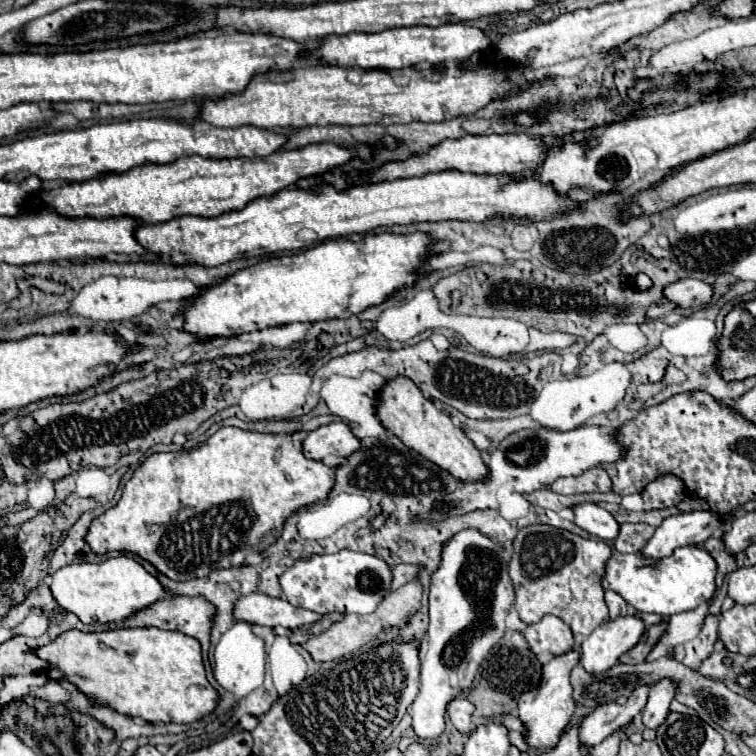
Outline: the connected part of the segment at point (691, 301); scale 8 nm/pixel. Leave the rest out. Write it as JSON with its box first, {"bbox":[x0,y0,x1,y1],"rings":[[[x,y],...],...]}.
{"bbox":[663,278,711,308],"rings":[[[683,278],[663,288],[663,296],[681,308],[699,308],[711,300],[711,294],[711,284],[695,278]]]}

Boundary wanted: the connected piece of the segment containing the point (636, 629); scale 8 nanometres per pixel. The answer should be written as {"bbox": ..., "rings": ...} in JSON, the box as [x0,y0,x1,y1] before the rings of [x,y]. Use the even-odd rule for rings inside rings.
{"bbox":[581,614,645,674],"rings":[[[633,614],[621,616],[613,622],[603,622],[587,638],[581,640],[581,666],[589,674],[599,674],[617,664],[619,656],[631,650],[641,634],[645,624]]]}

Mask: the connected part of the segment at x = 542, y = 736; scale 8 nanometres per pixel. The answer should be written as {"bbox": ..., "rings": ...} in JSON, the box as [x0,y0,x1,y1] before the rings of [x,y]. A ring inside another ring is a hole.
{"bbox":[519,646,579,750],"rings":[[[573,646],[571,650],[563,652],[561,656],[555,656],[547,664],[543,664],[539,686],[521,694],[521,698],[519,698],[519,718],[529,728],[529,736],[527,736],[529,746],[539,748],[539,750],[553,748],[553,744],[557,744],[557,740],[559,740],[559,734],[571,722],[571,716],[573,716],[573,710],[575,710],[575,700],[573,700],[573,686],[569,682],[569,674],[577,664],[579,664],[579,648]]]}

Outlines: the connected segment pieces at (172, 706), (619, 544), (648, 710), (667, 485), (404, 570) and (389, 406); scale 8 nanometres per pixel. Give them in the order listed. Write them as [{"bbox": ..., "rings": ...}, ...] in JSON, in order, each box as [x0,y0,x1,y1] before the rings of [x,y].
[{"bbox":[31,628,219,724],"rings":[[[115,628],[103,632],[81,632],[67,630],[61,632],[53,642],[37,646],[31,650],[41,660],[49,664],[49,670],[57,670],[63,678],[83,692],[95,706],[107,706],[119,714],[139,716],[145,722],[175,722],[189,724],[205,714],[213,712],[219,696],[215,688],[205,678],[205,668],[201,662],[201,646],[191,636],[181,632],[167,632],[159,628]]]},{"bbox":[613,524,655,552],"rings":[[[623,524],[613,546],[617,552],[641,552],[653,532],[655,528],[649,524]]]},{"bbox":[643,678,677,730],"rings":[[[663,678],[651,686],[649,700],[643,710],[643,724],[647,728],[655,730],[659,724],[665,722],[665,718],[669,714],[669,704],[675,698],[675,694],[677,694],[677,688],[675,688],[673,678]]]},{"bbox":[641,474,685,510],"rings":[[[665,474],[649,482],[641,496],[645,502],[645,510],[677,506],[685,498],[685,482],[673,474]]]},{"bbox":[391,564,419,590],"rings":[[[399,564],[399,566],[395,566],[395,568],[393,568],[391,588],[393,588],[393,590],[397,590],[397,588],[401,588],[403,584],[411,582],[411,580],[415,578],[417,570],[419,570],[419,566],[411,566],[411,564]]]},{"bbox":[377,376,489,482],"rings":[[[397,376],[385,384],[379,392],[377,416],[381,424],[391,430],[407,448],[413,448],[429,462],[447,470],[461,482],[481,482],[489,478],[489,466],[483,462],[481,450],[471,442],[471,438],[457,428],[451,418],[433,406],[431,400],[423,398],[421,390],[405,376]]]}]

